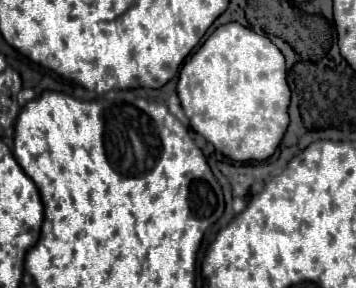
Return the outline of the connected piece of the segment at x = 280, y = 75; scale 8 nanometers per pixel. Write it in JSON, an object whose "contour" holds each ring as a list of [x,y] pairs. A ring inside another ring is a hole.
{"contour":[[[237,22],[219,26],[203,46],[183,64],[177,84],[181,106],[191,128],[215,146],[217,152],[235,162],[263,162],[271,158],[285,138],[289,126],[291,88],[287,84],[287,66],[281,50],[265,36]]]}

